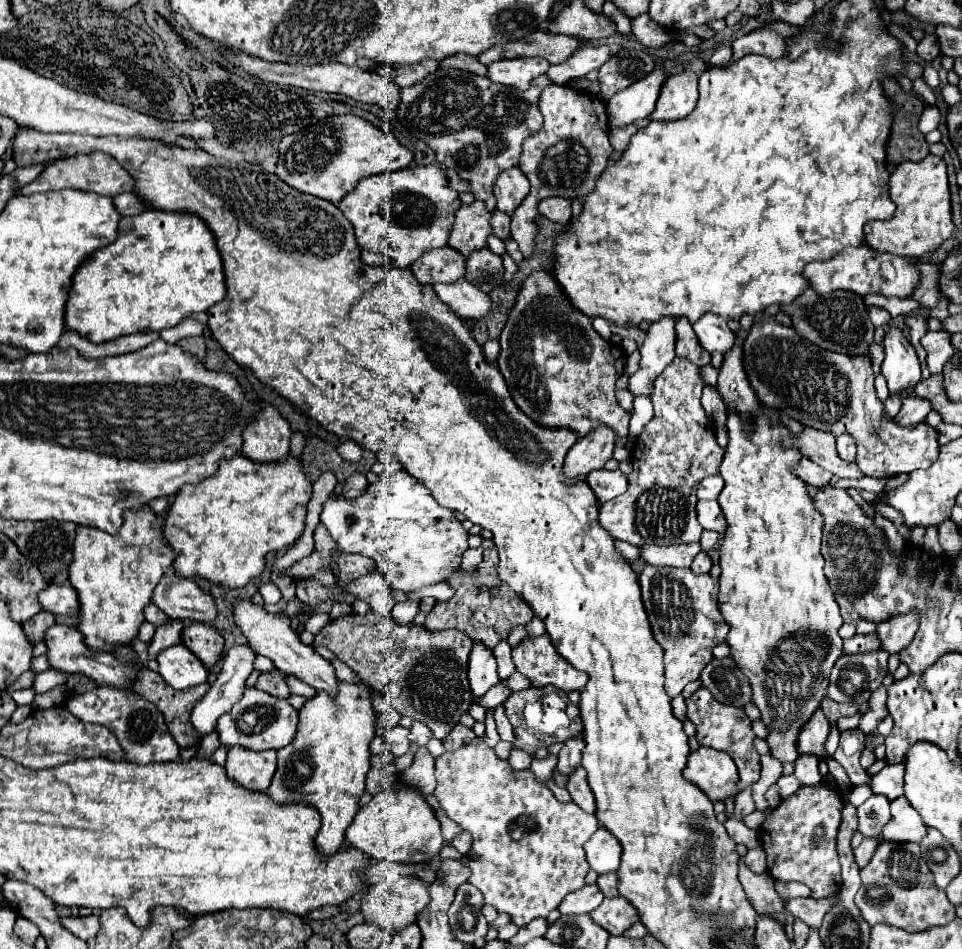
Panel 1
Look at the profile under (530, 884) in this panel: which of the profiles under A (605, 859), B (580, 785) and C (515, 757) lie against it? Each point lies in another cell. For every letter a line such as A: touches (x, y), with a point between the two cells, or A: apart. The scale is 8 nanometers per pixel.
A: touches (585, 849)
B: touches (582, 808)
C: touches (516, 769)

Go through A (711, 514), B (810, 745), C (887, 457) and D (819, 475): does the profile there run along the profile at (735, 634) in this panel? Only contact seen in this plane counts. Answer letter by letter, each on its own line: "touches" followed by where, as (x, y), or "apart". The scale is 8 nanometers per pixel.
A: touches (723, 516)
B: touches (801, 727)
C: touches (771, 406)
D: touches (797, 474)

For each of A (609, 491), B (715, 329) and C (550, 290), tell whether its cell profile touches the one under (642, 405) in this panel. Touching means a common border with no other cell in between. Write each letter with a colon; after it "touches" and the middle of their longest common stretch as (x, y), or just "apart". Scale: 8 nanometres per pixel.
A: apart
B: apart
C: touches (629, 425)

